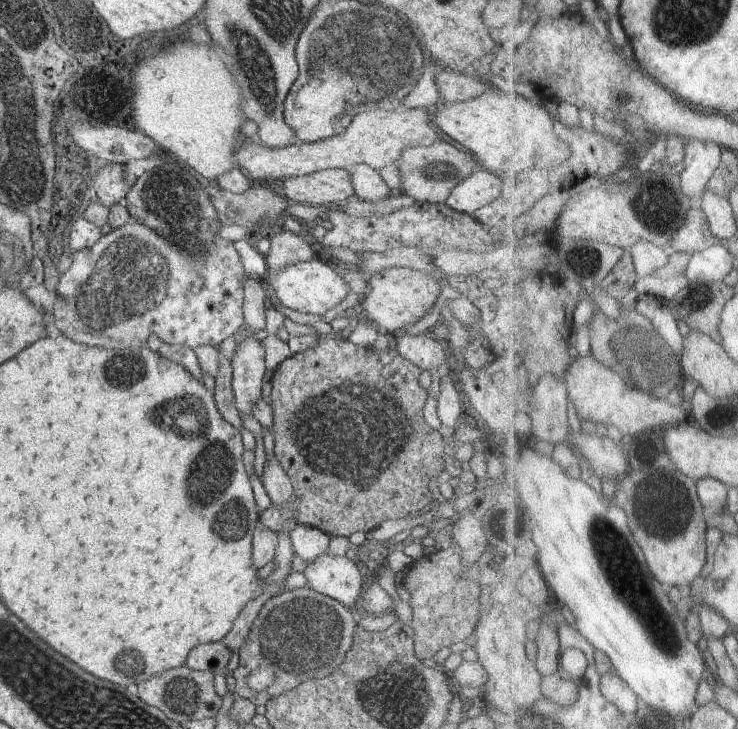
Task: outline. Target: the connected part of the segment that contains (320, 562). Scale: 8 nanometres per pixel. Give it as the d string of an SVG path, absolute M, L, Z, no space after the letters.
M328 549L314 562L308 563L304 576L309 588L350 608L354 608L363 587L362 575L354 558L350 554L344 556L331 554Z

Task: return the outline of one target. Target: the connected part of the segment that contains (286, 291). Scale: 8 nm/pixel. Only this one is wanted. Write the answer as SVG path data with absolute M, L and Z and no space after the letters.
M319 257L311 261L300 262L300 264L289 264L276 276L267 275L265 279L286 308L304 312L304 314L323 316L350 294L348 284L328 266L326 261Z

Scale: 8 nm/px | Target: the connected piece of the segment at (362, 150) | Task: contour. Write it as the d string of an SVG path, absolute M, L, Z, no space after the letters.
M398 109L400 112L392 114L356 114L348 126L341 134L329 137L328 139L319 140L312 144L306 144L297 140L290 146L280 148L266 148L262 146L256 138L248 139L242 137L241 146L234 153L234 164L240 167L244 173L255 182L263 182L278 185L278 183L291 176L306 176L315 172L327 169L346 169L355 165L367 165L373 170L380 171L382 168L390 167L399 162L402 158L403 151L407 148L427 148L439 140L436 130L433 130L431 124L433 110L431 109Z

